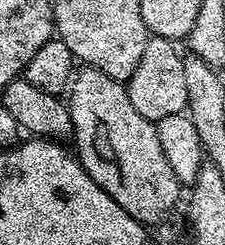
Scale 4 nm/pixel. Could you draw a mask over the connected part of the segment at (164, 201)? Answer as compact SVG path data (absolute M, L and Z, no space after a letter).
M83 66L75 74L68 88L68 106L72 117L73 146L76 158L81 163L88 177L124 209L131 217L143 225L162 223L170 215L170 210L178 203L178 194L183 194L183 184L179 183L176 173L172 173L172 165L168 165L168 157L164 157L164 148L160 145L160 133L157 126L148 117L140 117L136 113L132 101L128 97L125 86L112 77L100 73L95 67Z

